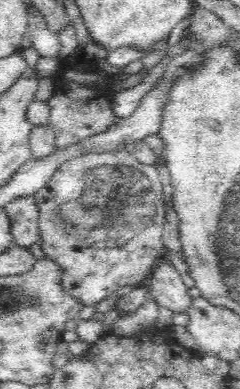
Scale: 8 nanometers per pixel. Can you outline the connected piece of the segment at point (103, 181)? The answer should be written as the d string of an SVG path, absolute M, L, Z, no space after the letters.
M125 149L87 153L65 161L47 185L35 193L42 251L61 266L63 291L75 296L83 305L95 306L125 285L144 285L163 251L166 188L161 166L143 164Z

